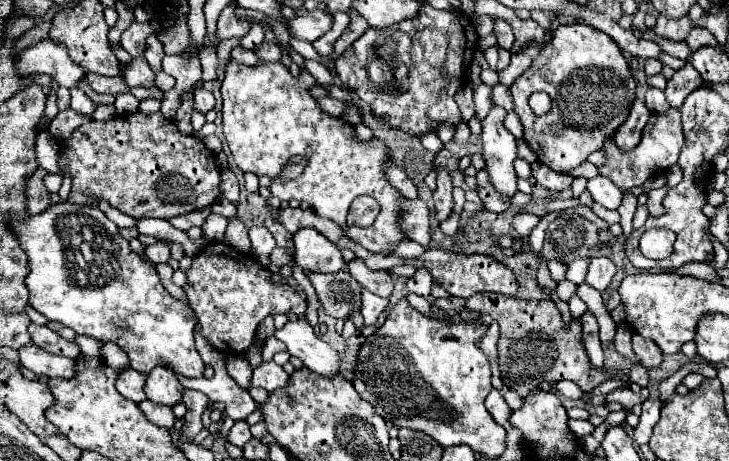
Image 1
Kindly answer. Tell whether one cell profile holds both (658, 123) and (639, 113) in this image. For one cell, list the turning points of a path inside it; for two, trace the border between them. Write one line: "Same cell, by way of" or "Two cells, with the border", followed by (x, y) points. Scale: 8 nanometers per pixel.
Two cells, with the border (613, 137), (617, 146), (623, 152), (630, 152), (641, 141), (643, 128), (645, 128), (645, 124), (649, 121), (652, 113)

